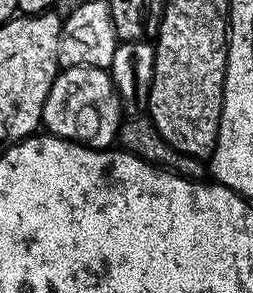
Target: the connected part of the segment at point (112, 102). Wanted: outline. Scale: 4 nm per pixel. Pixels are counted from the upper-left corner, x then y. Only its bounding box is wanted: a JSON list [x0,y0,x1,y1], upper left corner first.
[41,67,122,150]

